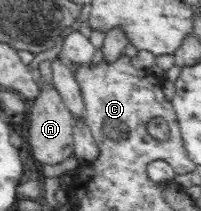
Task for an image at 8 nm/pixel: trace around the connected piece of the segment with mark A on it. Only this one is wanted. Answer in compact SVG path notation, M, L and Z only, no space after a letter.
M39 82L40 91L34 102L30 103L30 129L28 139L32 145L32 155L42 163L61 163L74 154L74 119L64 104L62 94L53 83Z

